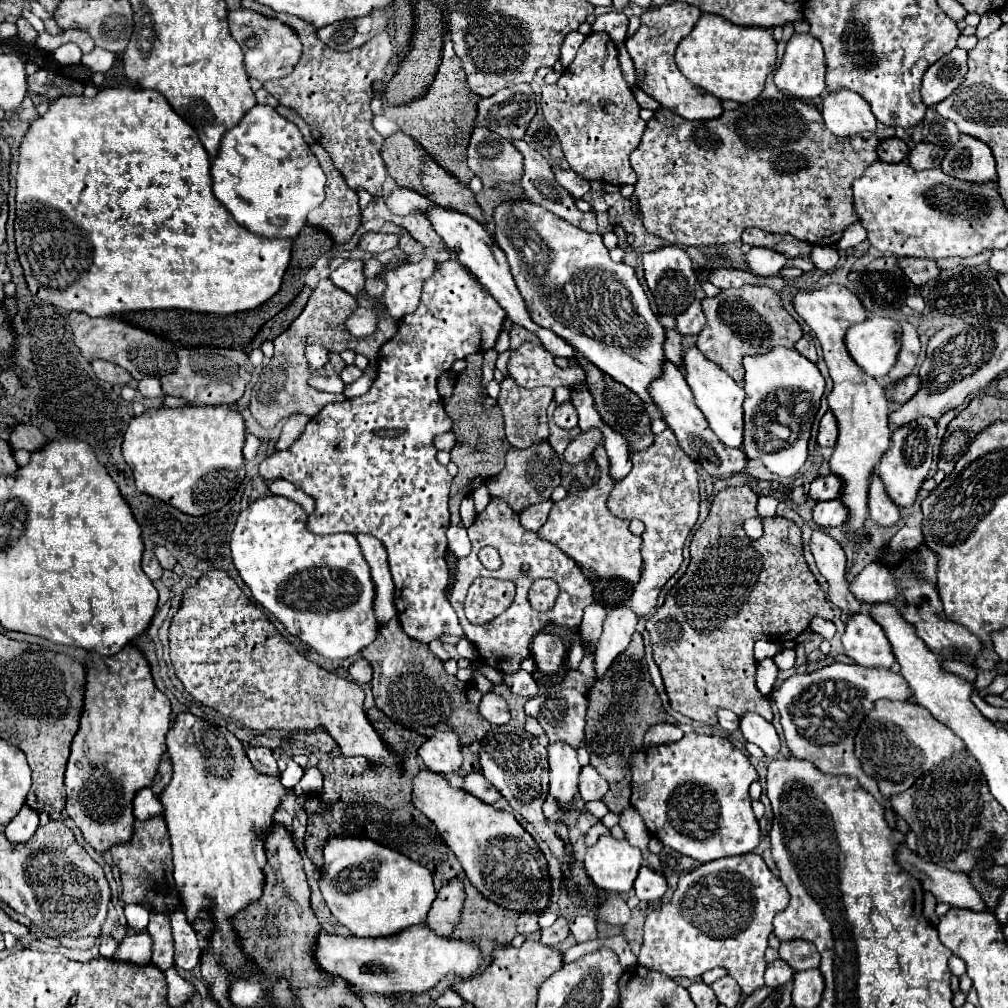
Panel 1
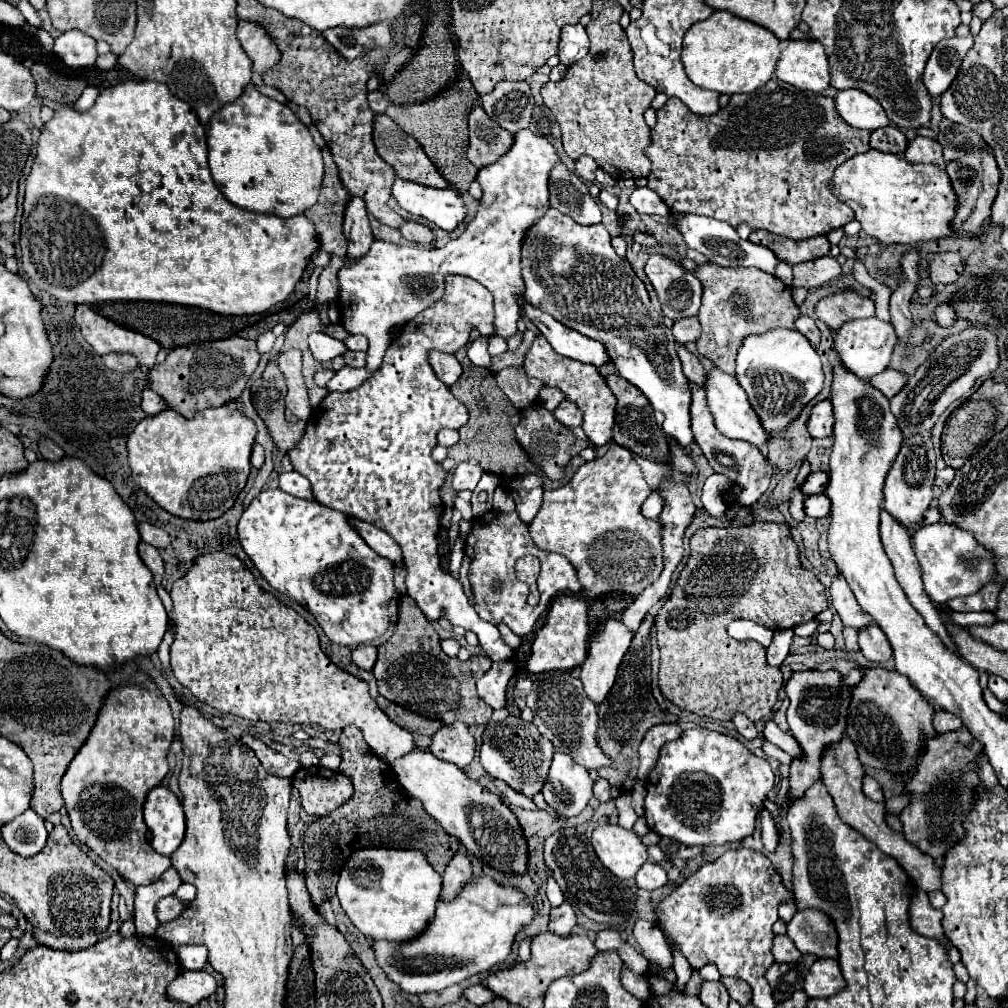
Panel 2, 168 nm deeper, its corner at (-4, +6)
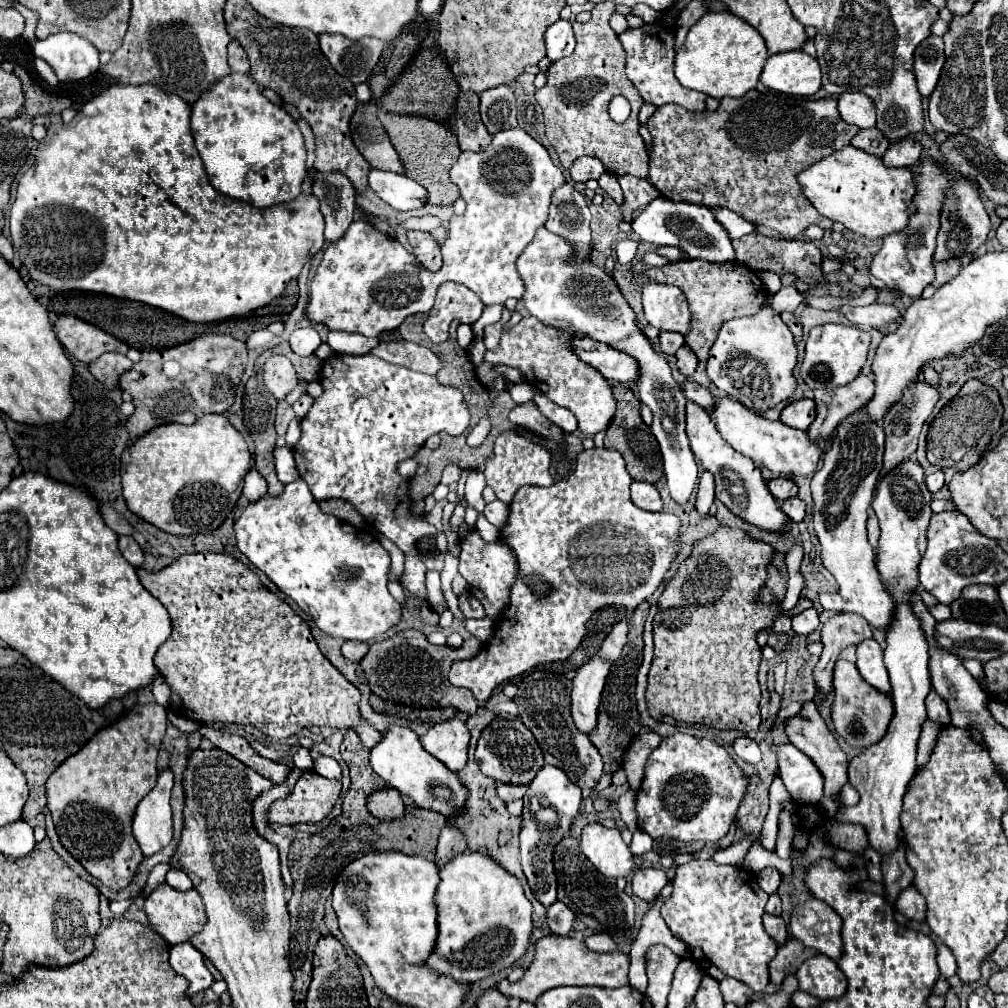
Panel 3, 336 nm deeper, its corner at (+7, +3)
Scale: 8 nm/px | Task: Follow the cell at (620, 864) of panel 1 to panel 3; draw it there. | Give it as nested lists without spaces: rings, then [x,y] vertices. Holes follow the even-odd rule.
[[[588,823],[582,829],[582,853],[606,877],[628,877],[634,869],[634,855],[622,841],[620,829],[608,829],[600,823]]]

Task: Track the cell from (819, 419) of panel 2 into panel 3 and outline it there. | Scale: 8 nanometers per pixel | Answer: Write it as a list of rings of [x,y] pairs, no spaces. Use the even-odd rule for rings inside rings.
[[[808,397],[792,401],[780,411],[782,423],[796,427],[796,429],[802,429],[802,431],[808,429],[808,425],[814,421],[814,417],[816,417],[816,403]]]

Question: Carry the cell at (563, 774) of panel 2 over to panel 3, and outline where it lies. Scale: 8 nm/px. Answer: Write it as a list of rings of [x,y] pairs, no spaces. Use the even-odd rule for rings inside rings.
[[[544,765],[540,773],[528,785],[524,795],[524,809],[522,809],[522,829],[520,829],[520,855],[522,855],[522,869],[528,879],[530,889],[534,891],[536,899],[550,907],[556,901],[556,873],[552,867],[552,851],[560,839],[570,831],[572,821],[576,819],[582,803],[580,787],[576,787],[564,771],[558,771],[552,765]]]

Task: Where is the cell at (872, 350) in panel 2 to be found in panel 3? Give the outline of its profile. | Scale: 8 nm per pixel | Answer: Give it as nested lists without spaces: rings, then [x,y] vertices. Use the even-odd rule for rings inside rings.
[[[820,325],[814,327],[806,339],[806,351],[800,365],[800,379],[814,391],[814,389],[828,389],[840,387],[850,383],[858,377],[862,365],[866,363],[870,345],[870,333],[858,327],[844,327],[844,325]]]

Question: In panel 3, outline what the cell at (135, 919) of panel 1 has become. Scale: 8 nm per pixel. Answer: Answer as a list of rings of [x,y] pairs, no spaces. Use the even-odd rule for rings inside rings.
[[[168,861],[158,863],[158,865],[152,869],[152,873],[150,873],[150,877],[148,877],[148,883],[146,883],[146,887],[144,887],[144,897],[152,891],[152,887],[164,883],[164,877],[166,877],[168,869],[170,869],[170,863],[168,863]]]

